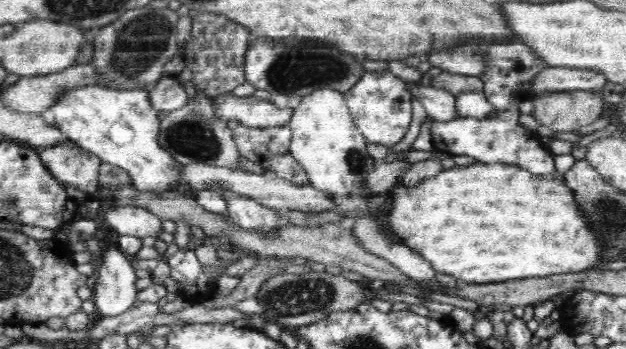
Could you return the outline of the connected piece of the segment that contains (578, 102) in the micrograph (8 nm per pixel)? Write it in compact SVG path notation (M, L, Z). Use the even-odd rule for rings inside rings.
M570 91L544 93L532 100L532 116L538 124L549 127L554 132L576 131L587 126L602 115L606 106L600 93L590 91Z

